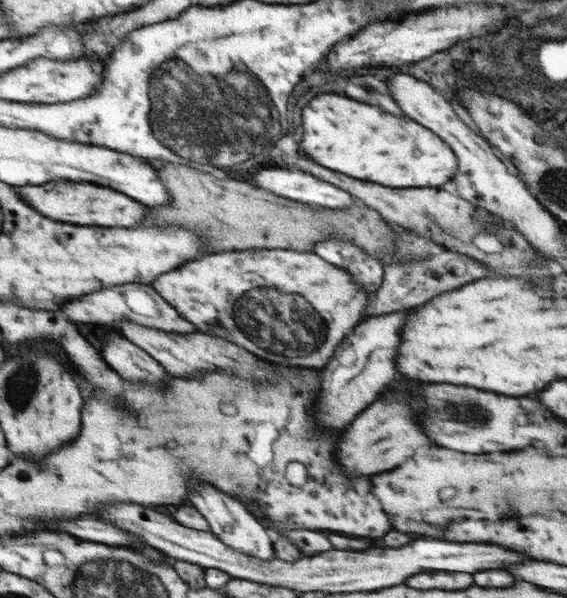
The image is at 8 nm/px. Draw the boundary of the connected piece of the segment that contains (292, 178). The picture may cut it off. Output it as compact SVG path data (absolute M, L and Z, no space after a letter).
M265 169L257 173L255 179L259 187L307 205L311 203L325 209L347 209L355 203L355 199L349 193L333 187L331 183L319 181L303 171Z

